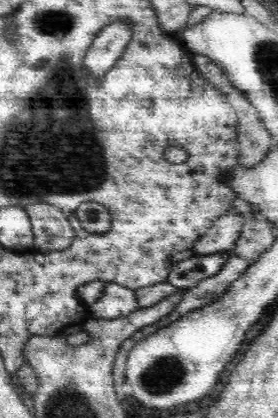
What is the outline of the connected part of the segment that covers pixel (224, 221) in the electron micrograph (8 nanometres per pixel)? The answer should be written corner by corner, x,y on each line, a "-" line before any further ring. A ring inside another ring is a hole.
236,210
227,212
217,218
217,222
206,231
206,234
192,245
193,254
208,256
208,254
226,252
226,250
234,251
245,219
243,214

